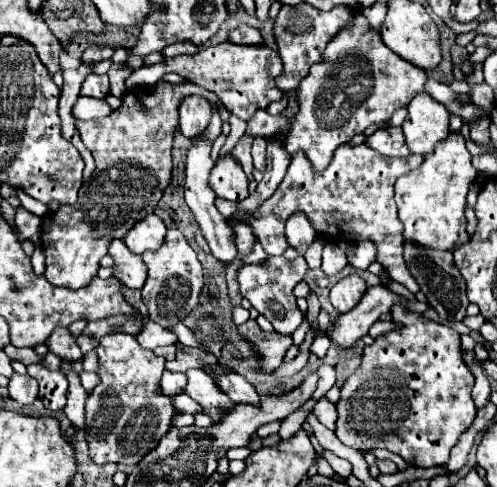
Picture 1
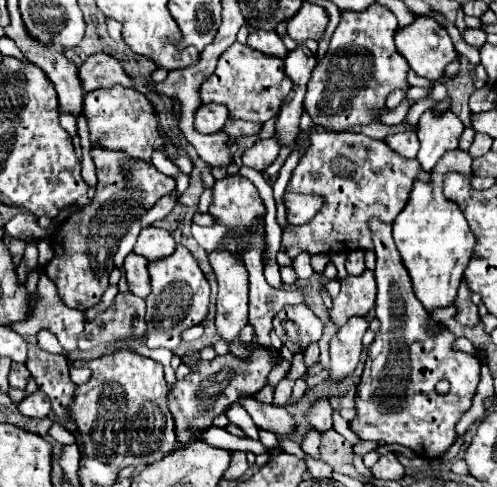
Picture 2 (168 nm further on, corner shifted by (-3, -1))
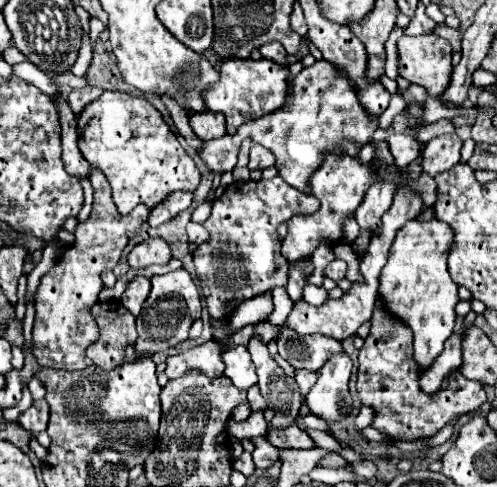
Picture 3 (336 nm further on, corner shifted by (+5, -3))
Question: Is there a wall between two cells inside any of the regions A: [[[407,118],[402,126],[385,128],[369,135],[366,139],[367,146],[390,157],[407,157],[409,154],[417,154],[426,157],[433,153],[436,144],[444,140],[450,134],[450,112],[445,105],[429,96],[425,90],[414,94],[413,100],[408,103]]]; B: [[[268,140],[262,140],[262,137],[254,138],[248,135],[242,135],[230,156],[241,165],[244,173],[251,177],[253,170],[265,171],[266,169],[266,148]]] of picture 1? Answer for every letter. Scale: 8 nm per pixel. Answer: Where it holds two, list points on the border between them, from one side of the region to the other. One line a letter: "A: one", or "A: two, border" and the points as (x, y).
A: two, border (402, 126), (401, 132), (411, 153)
B: two, border (254, 138), (250, 150), (252, 166), (254, 168)

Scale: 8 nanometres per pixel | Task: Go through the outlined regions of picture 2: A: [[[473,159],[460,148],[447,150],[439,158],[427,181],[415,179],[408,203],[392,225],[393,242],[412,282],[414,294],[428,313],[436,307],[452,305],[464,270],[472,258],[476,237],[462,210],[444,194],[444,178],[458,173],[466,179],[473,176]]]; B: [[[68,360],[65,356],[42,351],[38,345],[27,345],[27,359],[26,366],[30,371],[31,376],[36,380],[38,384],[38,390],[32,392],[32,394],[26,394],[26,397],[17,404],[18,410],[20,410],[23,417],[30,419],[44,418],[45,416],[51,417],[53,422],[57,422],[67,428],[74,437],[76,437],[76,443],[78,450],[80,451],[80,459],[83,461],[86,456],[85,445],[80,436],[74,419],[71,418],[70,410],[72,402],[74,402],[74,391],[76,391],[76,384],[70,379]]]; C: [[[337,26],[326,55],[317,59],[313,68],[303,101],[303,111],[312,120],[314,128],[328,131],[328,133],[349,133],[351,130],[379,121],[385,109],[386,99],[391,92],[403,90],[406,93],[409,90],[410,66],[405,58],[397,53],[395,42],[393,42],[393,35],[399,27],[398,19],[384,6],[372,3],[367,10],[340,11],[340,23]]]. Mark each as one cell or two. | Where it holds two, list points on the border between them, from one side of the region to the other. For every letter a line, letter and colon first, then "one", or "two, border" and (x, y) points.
A: one
B: two, border (38, 389), (41, 389), (49, 399), (49, 415)
C: one

